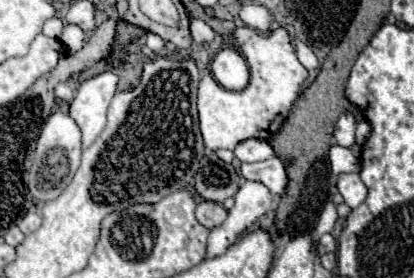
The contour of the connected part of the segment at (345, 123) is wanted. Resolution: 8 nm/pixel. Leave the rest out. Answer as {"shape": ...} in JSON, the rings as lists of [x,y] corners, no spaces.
{"shape":[[[342,113],[340,119],[336,121],[336,127],[334,127],[334,137],[336,137],[336,143],[338,145],[344,145],[344,147],[352,147],[354,145],[354,129],[356,129],[356,119],[352,113]]]}

